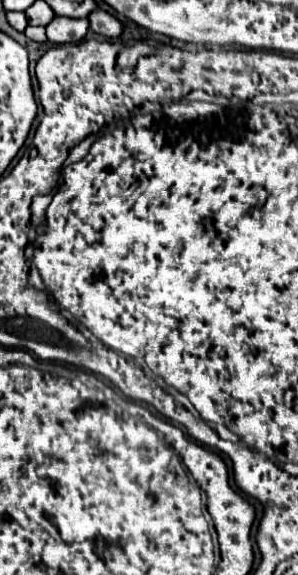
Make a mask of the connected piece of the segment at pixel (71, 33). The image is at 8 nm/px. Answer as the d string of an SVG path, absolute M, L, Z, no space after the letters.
M54 17L46 25L46 35L52 43L78 43L88 33L88 19L68 19L68 17Z

